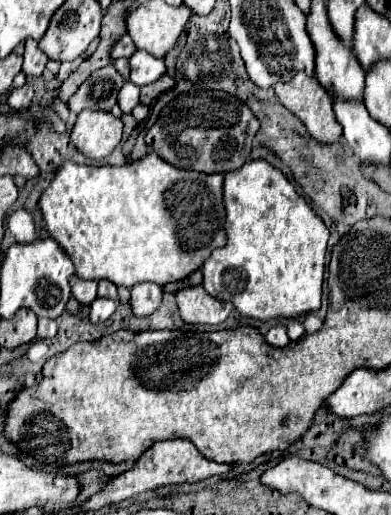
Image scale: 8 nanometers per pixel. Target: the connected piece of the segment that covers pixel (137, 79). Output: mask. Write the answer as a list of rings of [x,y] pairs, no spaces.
[[[138,50],[130,56],[130,82],[136,86],[148,86],[156,82],[166,72],[164,60],[154,58],[152,54],[146,54],[144,50]]]

